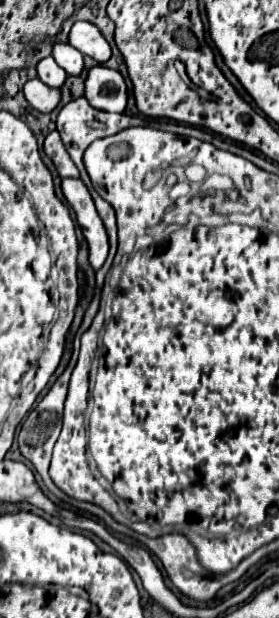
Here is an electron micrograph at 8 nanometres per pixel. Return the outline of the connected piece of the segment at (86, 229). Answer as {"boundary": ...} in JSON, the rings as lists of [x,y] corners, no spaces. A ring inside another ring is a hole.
{"boundary":[[[64,179],[62,181],[62,191],[68,201],[68,205],[74,209],[76,219],[82,227],[82,233],[88,241],[90,247],[90,265],[98,271],[106,257],[108,257],[108,233],[106,227],[96,211],[96,205],[88,193],[88,187],[84,185],[82,179]]]}

